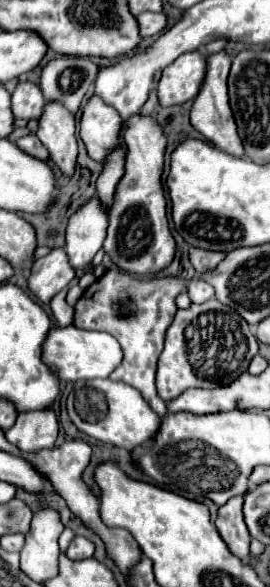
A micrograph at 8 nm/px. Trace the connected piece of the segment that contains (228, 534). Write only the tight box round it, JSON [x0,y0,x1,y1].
[215,496,249,560]

